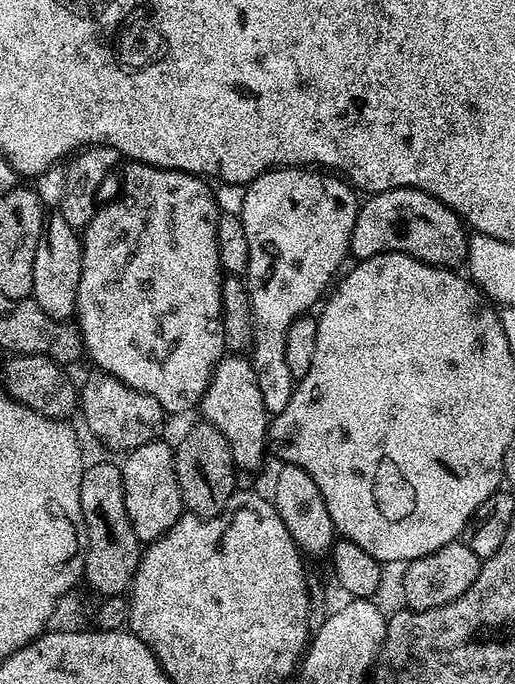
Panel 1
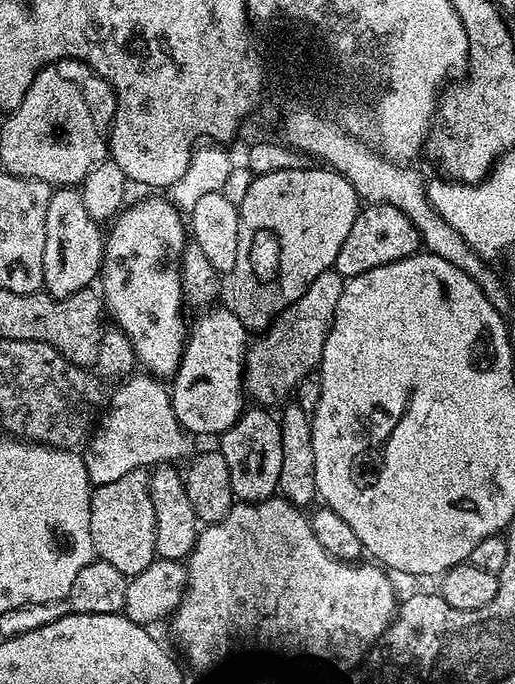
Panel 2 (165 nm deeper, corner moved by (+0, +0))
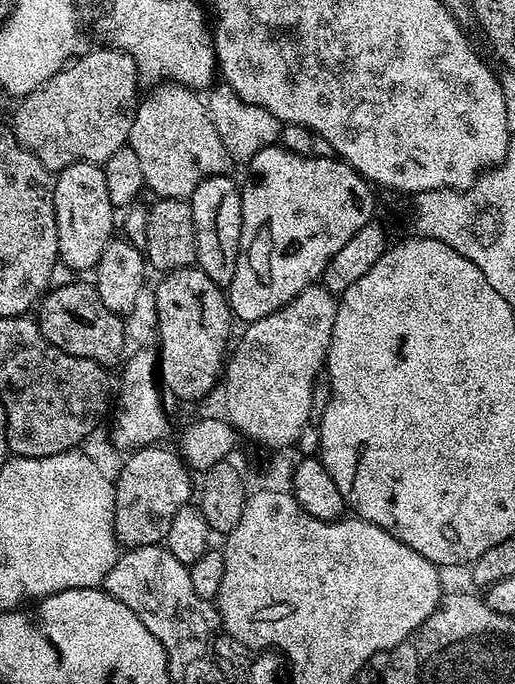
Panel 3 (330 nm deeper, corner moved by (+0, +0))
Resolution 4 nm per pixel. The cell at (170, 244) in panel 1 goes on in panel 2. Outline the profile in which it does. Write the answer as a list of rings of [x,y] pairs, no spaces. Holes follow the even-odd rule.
[[[148,194],[137,204],[129,203],[111,221],[112,229],[107,229],[104,241],[98,288],[107,315],[112,315],[111,323],[128,336],[139,367],[154,377],[171,378],[180,365],[186,339],[186,320],[184,324],[180,313],[186,308],[180,281],[186,220],[171,199],[163,200],[160,196],[163,195]]]

